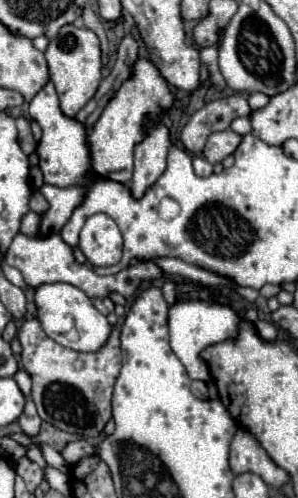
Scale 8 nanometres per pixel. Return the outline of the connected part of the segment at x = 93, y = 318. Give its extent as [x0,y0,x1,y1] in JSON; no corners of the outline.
[35,283,111,351]

